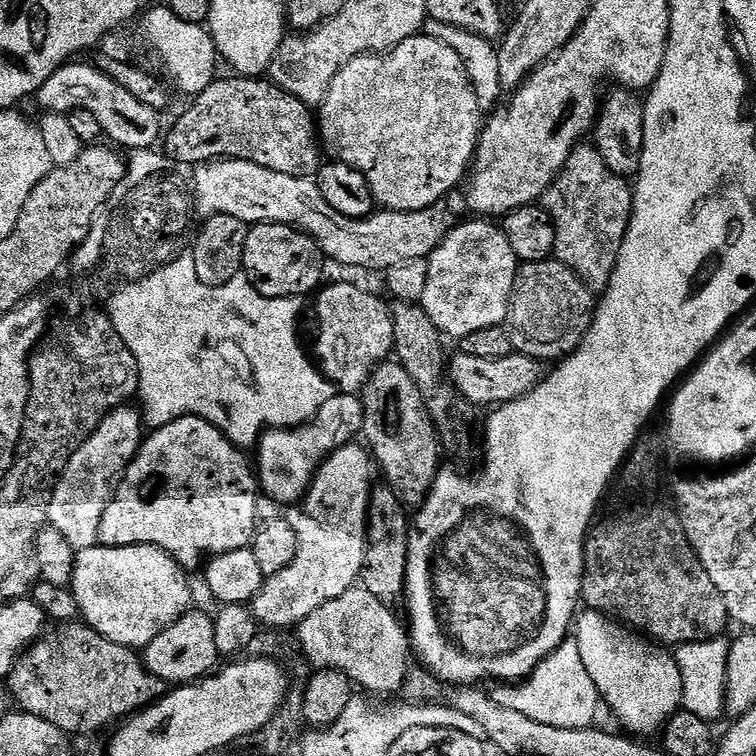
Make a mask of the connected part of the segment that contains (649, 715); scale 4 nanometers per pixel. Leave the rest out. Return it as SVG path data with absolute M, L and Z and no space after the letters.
M584 610L579 613L574 624L574 638L578 642L582 660L596 683L598 692L606 704L608 702L612 707L613 714L629 728L627 731L637 732L632 734L640 738L648 738L644 736L650 735L651 732L659 733L668 723L668 718L681 707L684 699L682 674L676 664L675 655L667 647L645 638L639 631L595 610Z

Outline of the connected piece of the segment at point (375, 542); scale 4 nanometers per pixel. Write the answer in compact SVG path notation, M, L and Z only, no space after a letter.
M388 484L373 487L368 523L368 553L364 559L362 584L380 600L403 601L406 596L406 570L410 546L410 516L400 512L402 500L397 489Z

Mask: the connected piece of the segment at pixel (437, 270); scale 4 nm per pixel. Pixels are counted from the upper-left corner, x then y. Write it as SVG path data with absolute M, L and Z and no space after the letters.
M482 218L474 219L476 220L472 222L466 222L458 227L456 227L455 225L449 231L447 236L444 237L442 243L438 244L436 248L434 248L429 253L426 290L423 292L423 298L421 300L424 308L426 308L428 313L430 313L432 318L436 321L436 325L438 326L440 331L442 331L445 335L449 336L450 334L458 338L461 337L461 339L472 336L480 329L501 327L509 319L512 287L514 285L515 279L517 278L517 273L520 269L520 262L516 257L516 254L513 251L513 248L504 230L499 225L494 226L493 224L495 223L493 221L485 220Z

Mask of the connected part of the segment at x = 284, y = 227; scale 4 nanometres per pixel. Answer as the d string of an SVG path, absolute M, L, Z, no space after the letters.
M256 222L249 227L244 268L257 281L265 280L272 287L269 289L279 295L304 298L307 292L315 293L322 284L320 279L324 276L324 263L326 257L316 239L294 224Z

